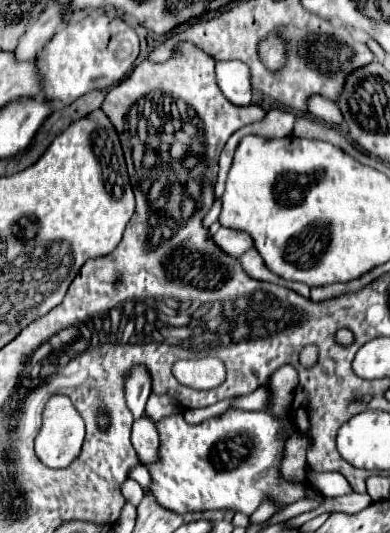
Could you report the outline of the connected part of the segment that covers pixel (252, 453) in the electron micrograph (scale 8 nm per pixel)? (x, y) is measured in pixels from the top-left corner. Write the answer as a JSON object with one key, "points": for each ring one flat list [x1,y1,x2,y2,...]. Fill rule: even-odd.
{"points":[[230,409,200,425,190,425,182,415,172,415,156,427,160,431,160,461,148,465,152,477,148,491,164,509,174,513,234,509,252,515,266,497,284,507,306,495,304,483,292,485,278,471,284,455,282,431,290,435,296,431,290,419,276,419,270,411]]}

